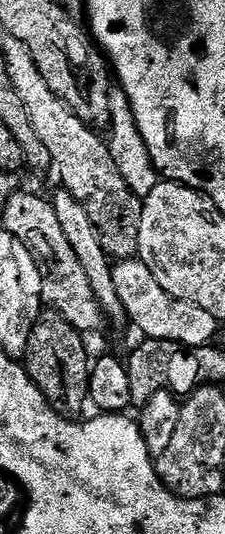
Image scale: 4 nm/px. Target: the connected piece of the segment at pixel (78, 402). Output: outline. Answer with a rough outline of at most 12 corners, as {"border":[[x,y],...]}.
{"border":[[47,309],[25,356],[57,415],[88,406],[84,332]]}

